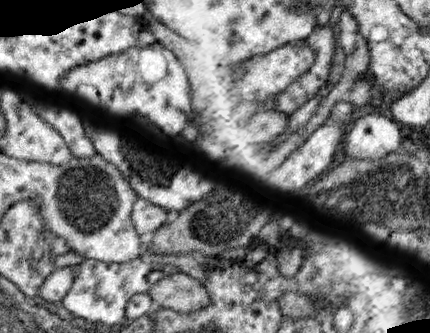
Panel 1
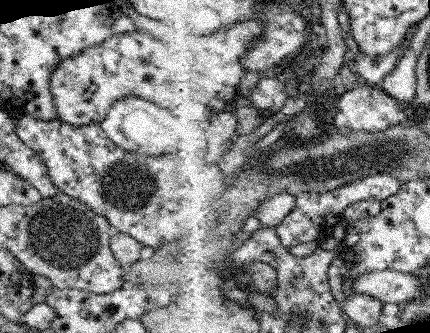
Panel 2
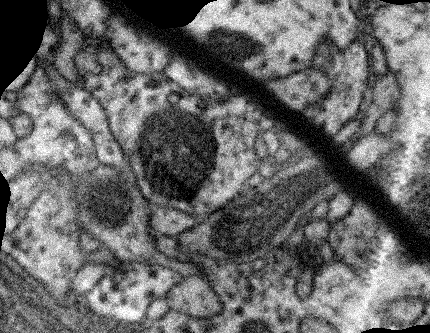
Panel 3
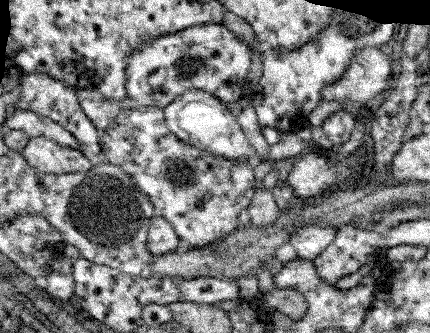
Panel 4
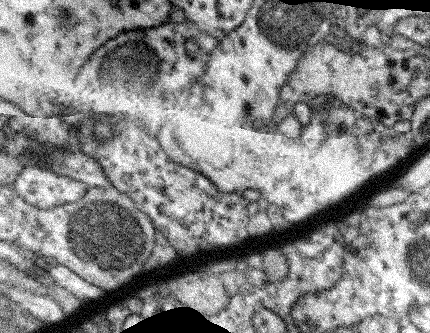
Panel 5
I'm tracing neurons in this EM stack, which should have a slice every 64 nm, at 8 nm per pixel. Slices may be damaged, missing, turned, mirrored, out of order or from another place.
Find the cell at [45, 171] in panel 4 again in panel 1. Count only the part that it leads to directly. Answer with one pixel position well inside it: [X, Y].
[26, 138]

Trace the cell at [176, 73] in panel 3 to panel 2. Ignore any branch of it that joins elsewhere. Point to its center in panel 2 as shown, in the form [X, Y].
[135, 125]

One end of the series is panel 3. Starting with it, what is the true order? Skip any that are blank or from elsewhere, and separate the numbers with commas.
3, 1, 2, 4, 5

